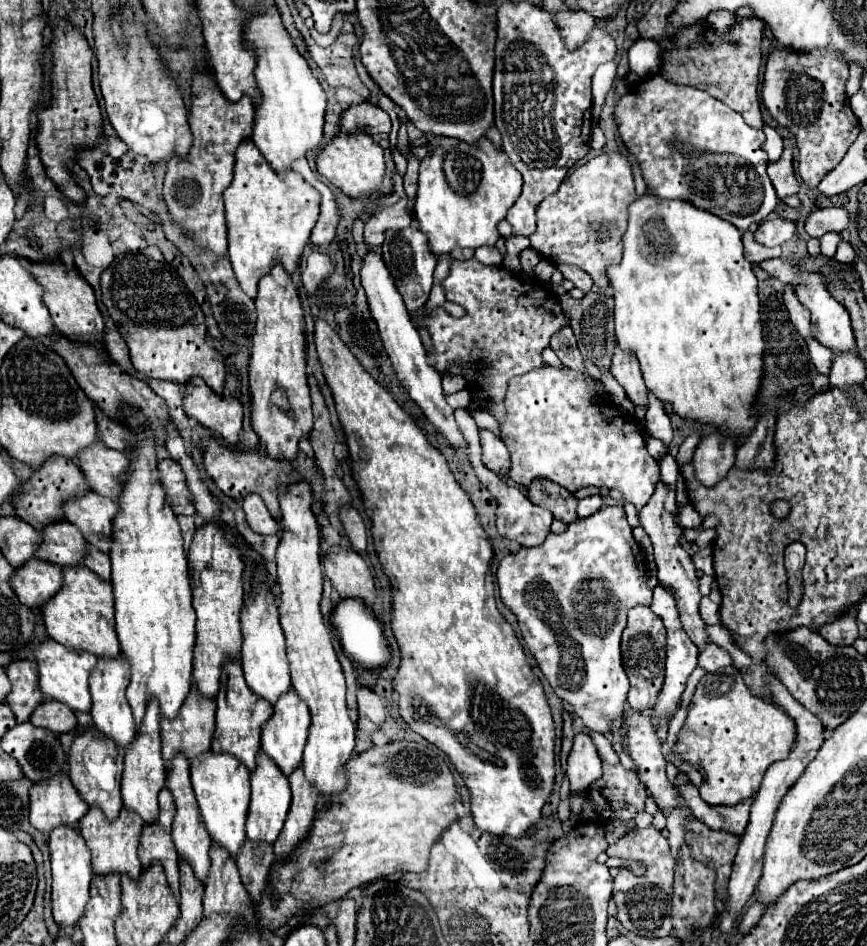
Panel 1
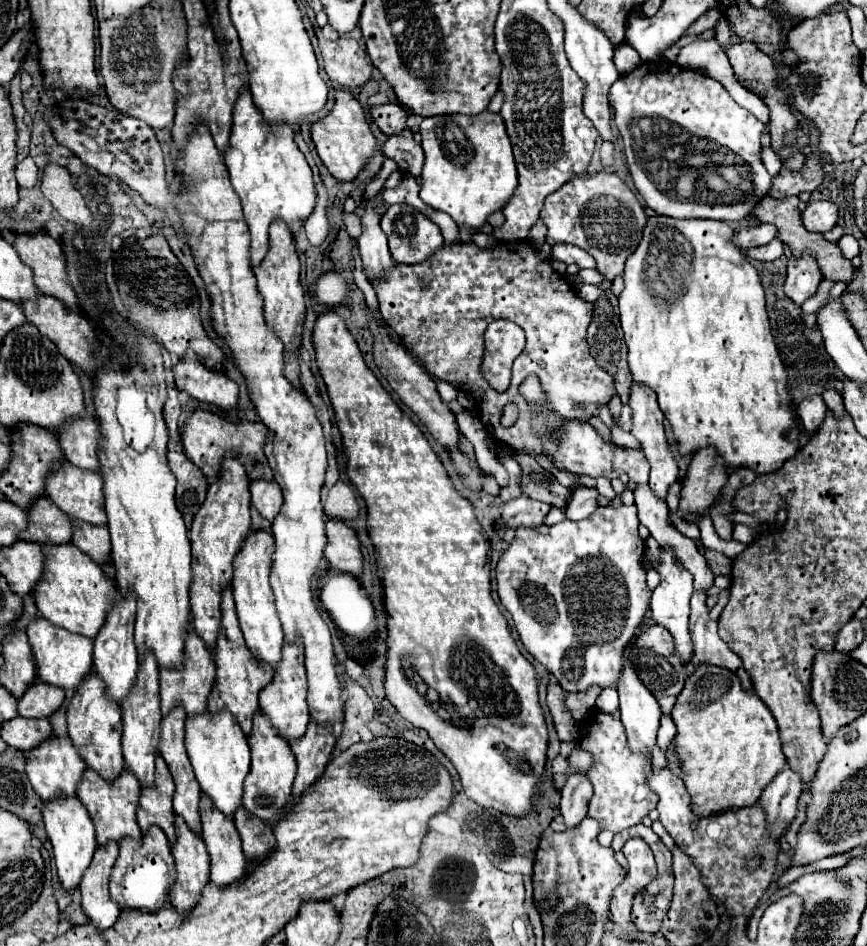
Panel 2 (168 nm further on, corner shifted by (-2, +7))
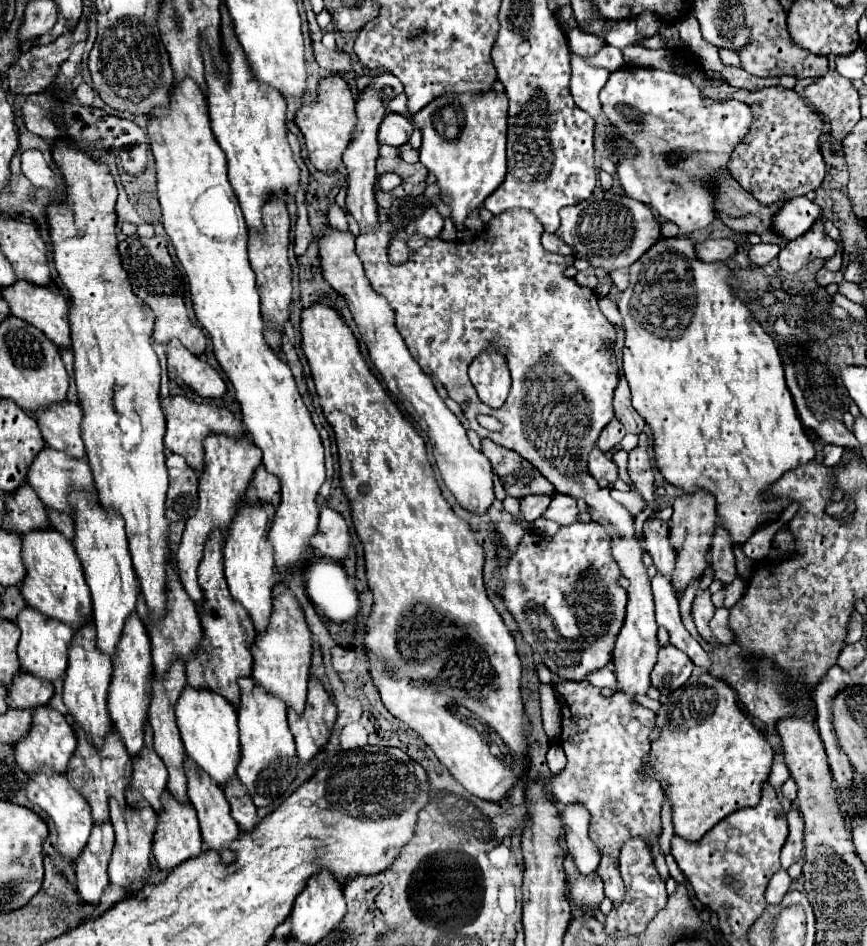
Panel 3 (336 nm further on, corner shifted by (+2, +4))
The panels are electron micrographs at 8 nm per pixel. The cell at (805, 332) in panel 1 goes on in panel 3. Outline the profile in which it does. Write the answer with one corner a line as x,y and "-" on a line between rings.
823,220
815,222
807,234
787,242
785,248
779,252
779,268
787,270
789,274
799,272
815,258
831,258
837,252
837,242
829,238
823,230

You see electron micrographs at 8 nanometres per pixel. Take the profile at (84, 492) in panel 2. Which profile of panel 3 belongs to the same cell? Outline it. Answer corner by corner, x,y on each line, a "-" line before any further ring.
45,446
37,458
33,458
29,470
27,470
27,482
31,484
31,488
37,492
37,496
41,498
41,502
53,510
59,512
67,512
71,514
71,506
67,502
67,494
71,490
85,490
85,492
93,492
93,476
89,470
89,464
85,458
77,460
73,456
67,456
61,450
53,450
49,446

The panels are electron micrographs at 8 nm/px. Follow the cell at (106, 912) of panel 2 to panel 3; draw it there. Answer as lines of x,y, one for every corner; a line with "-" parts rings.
111,822
95,824
87,846
81,850
79,858
75,860
77,890
87,904
97,906
101,894
109,886
107,864
113,852
113,838
115,836
113,836

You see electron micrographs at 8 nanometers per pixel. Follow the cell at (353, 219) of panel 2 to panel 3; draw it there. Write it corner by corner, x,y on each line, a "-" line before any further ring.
333,190
329,194
329,224
333,228
347,228
347,216
345,212
335,204
335,196
333,196

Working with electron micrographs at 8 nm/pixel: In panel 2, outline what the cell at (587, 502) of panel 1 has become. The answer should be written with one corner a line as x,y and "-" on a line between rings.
577,487
573,489
571,499
567,501
565,517
567,519
583,519
589,517
599,507
599,493
595,487

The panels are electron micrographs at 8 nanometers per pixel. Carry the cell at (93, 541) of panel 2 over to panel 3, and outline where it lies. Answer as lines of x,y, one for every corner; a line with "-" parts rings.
47,508
47,516
49,516
49,522
55,530
59,530
67,540
73,540
73,518
65,512
55,512
51,508

